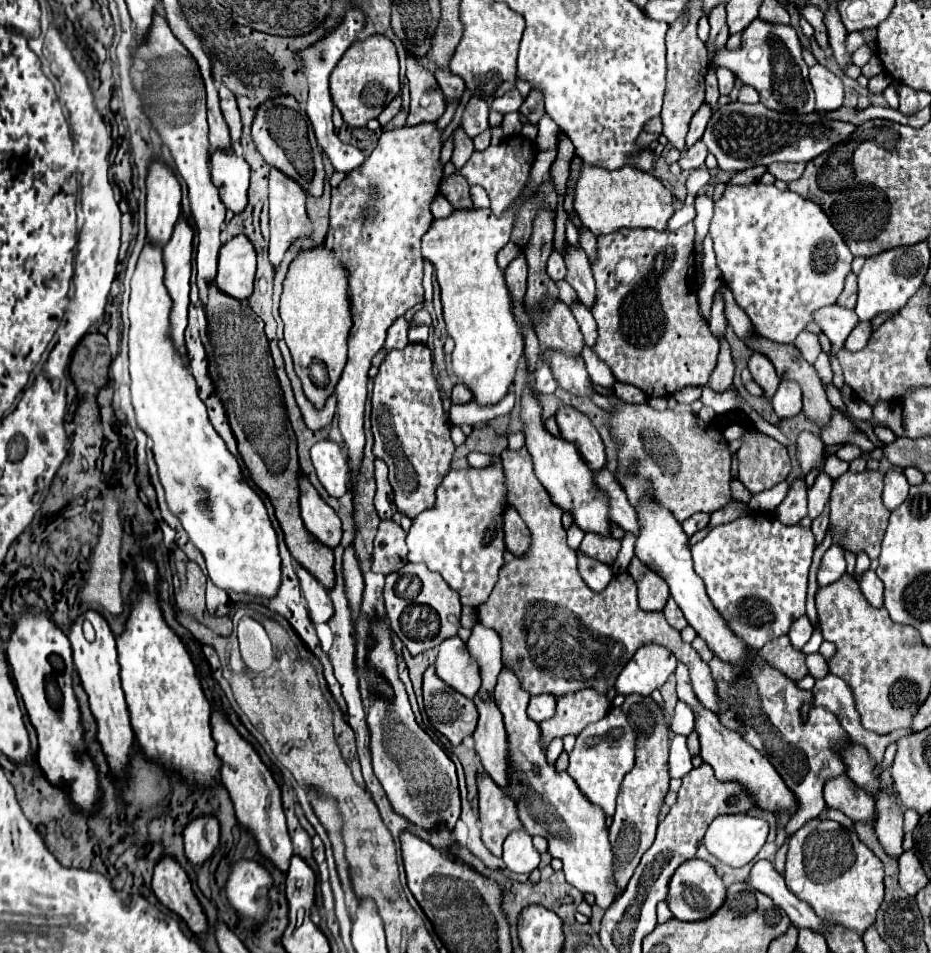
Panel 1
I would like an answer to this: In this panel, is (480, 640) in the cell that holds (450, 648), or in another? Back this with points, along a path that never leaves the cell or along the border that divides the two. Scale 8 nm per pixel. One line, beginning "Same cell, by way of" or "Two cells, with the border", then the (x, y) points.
Two cells, with the border (466, 642), (467, 649), (469, 650), (471, 657), (477, 662), (477, 665), (480, 669), (482, 685), (479, 689), (479, 692)

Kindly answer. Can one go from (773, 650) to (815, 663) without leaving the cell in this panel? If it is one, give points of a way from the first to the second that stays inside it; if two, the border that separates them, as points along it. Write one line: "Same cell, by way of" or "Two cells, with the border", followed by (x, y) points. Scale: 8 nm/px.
Two cells, with the border (806, 654), (805, 665), (807, 666), (808, 674)

